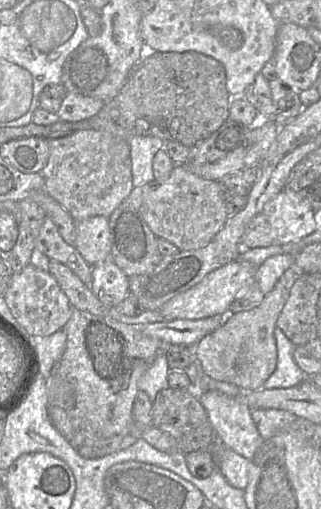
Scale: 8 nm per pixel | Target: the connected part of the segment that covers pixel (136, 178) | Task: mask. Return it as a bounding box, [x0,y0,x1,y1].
[128,136,165,186]

